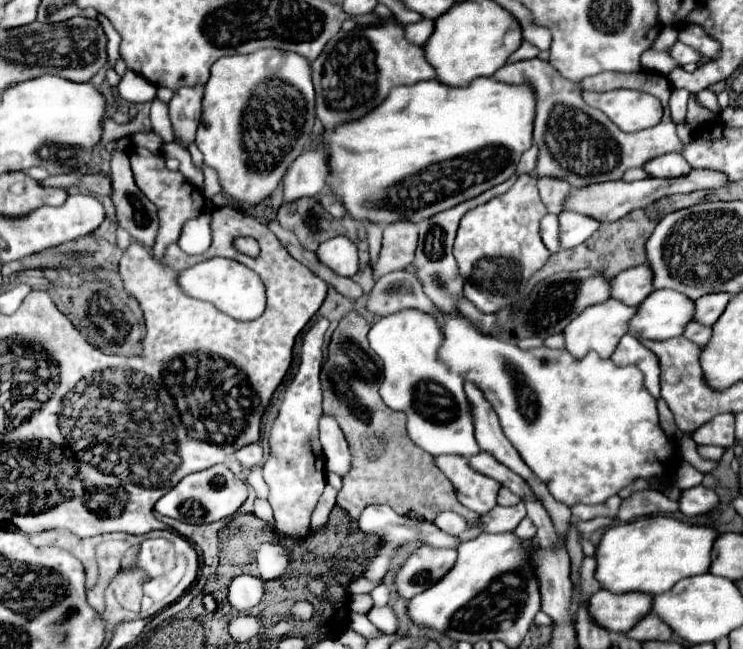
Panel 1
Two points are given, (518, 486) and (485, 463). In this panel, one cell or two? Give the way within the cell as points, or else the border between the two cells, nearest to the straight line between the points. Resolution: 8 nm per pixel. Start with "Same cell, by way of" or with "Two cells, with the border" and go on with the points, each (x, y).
Same cell, by way of (504, 474)

